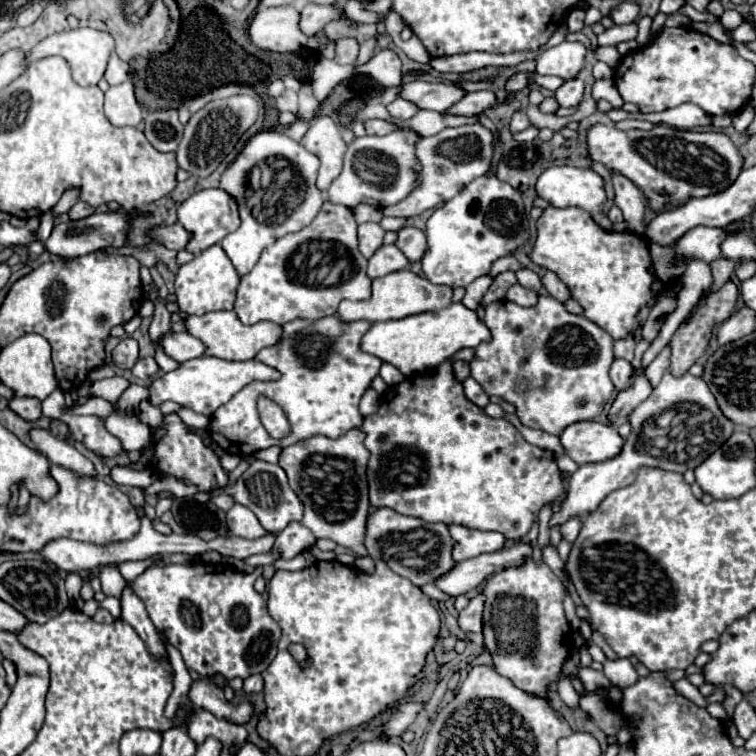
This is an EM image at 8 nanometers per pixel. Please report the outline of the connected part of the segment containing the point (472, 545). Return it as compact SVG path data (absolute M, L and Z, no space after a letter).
M451 525L451 535L457 541L457 547L453 551L453 559L463 561L477 557L481 553L493 553L499 551L507 539L499 535L499 531L475 531L463 525Z

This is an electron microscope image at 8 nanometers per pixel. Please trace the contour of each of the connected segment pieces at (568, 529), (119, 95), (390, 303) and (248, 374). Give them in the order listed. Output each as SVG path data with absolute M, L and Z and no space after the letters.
M571 519L571 521L567 521L567 523L561 527L561 535L563 535L565 541L573 543L573 541L577 539L577 535L579 535L579 529L581 529L581 521L579 521L579 519Z
M125 81L117 87L109 87L105 93L105 115L117 127L137 127L143 121L143 111L135 99L133 89L133 83Z
M411 269L393 271L385 277L373 279L373 295L365 301L341 301L339 305L339 319L341 321L389 321L389 319L403 319L413 313L427 313L437 311L437 305L449 305L453 291L443 285L431 283L427 277L413 273Z
M199 357L181 363L175 371L165 373L161 379L157 379L149 387L149 401L153 405L161 405L163 401L175 401L181 407L193 409L201 415L213 415L223 403L229 403L245 385L251 381L275 381L279 379L279 371L273 367L267 367L265 363L259 363L255 359L251 361L223 361L223 359L211 359Z

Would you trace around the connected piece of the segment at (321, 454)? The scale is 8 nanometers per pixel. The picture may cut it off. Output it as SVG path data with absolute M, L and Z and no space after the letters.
M353 427L347 431L347 435L341 435L337 439L329 439L323 435L309 437L305 441L293 443L285 447L279 455L279 465L285 469L289 477L291 489L297 493L297 497L305 505L305 515L303 515L303 525L313 531L313 535L333 539L337 545L343 545L351 549L357 557L367 555L363 547L363 531L367 527L367 515L369 515L369 487L367 487L367 449L363 445L363 429Z

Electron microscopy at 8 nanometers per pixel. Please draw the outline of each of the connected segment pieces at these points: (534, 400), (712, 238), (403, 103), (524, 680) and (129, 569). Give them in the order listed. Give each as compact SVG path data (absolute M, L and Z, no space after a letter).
M539 295L535 307L521 307L505 299L489 303L485 309L485 325L489 327L493 339L475 349L475 357L469 363L471 375L489 397L499 397L515 405L517 417L523 425L559 435L559 431L571 423L595 419L603 413L605 405L611 403L615 395L615 387L609 379L613 339L587 317L565 311L565 307L551 295Z
M693 227L687 231L677 243L677 259L703 259L705 263L713 263L719 259L719 243L723 243L723 235L727 231L735 231L735 227L719 229L719 227Z
M397 97L393 103L387 105L387 111L389 111L391 117L395 117L395 119L411 119L419 109L415 107L415 103L407 103L407 99Z
M529 561L519 569L505 569L489 577L483 593L487 595L483 613L483 637L485 637L483 643L487 645L487 651L493 657L495 669L501 675L513 679L515 685L521 687L523 691L547 695L549 683L557 679L561 665L571 649L571 627L563 611L565 593L561 579L545 563L537 565L535 561Z
M157 553L157 555L153 555L153 557L149 557L149 559L143 559L143 561L127 561L127 563L119 563L119 573L131 583L137 575L141 575L149 565L153 565L153 563L157 563L157 561L161 561L161 559L165 559L161 553Z

